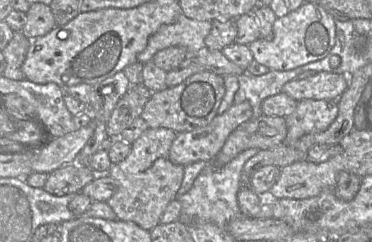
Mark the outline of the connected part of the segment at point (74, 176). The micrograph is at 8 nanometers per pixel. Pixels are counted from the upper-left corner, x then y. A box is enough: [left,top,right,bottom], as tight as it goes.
[43,163,96,196]

